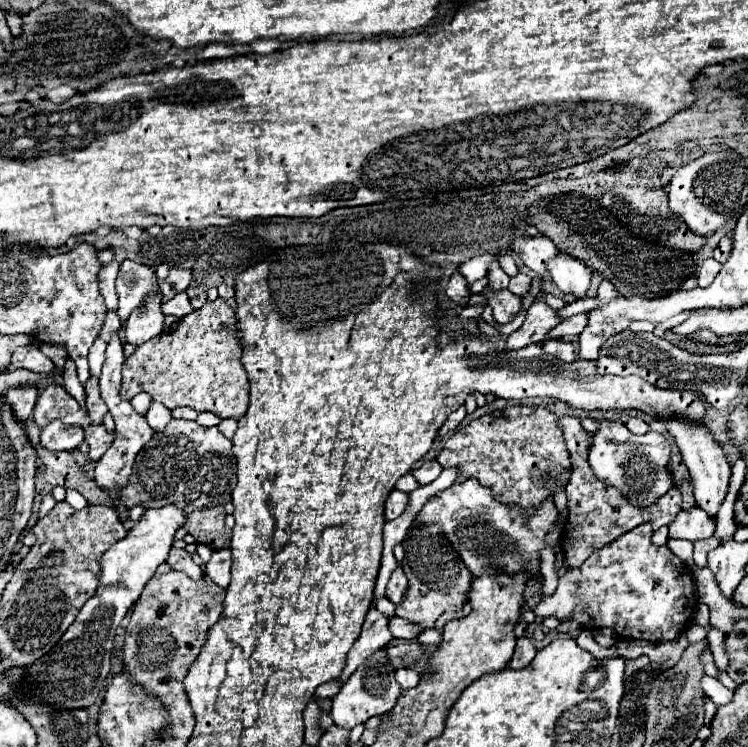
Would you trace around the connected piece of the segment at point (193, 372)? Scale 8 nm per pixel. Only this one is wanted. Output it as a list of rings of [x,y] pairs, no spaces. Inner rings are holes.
[[[225,299],[207,301],[199,311],[185,315],[177,329],[135,347],[135,353],[123,363],[121,397],[131,401],[137,393],[145,391],[153,401],[169,409],[191,407],[197,413],[211,411],[221,419],[241,419],[249,407],[249,381],[241,365],[241,343],[233,327],[233,303]]]

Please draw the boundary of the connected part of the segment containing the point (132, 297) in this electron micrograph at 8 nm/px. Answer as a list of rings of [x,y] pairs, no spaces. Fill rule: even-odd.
[[[123,261],[121,271],[117,275],[117,297],[119,297],[119,317],[121,323],[131,315],[133,309],[137,309],[143,299],[159,289],[157,277],[151,267],[135,263],[135,261]]]

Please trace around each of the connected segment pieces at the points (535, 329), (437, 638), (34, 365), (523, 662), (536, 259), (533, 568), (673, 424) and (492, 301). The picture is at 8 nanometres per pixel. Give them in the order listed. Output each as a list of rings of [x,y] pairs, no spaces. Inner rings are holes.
[[[537,299],[527,311],[527,319],[525,319],[523,327],[509,335],[507,349],[521,349],[531,343],[539,343],[545,339],[549,329],[557,327],[559,323],[561,323],[561,319],[559,319],[557,311],[551,309],[545,301]],[[519,339],[523,339],[523,341],[519,343]]]
[[[427,629],[425,633],[421,633],[421,635],[417,637],[417,641],[419,641],[421,645],[439,645],[439,643],[441,643],[441,633],[439,633],[437,629]]]
[[[27,345],[27,347],[17,347],[13,351],[13,365],[19,369],[27,369],[33,373],[49,373],[55,369],[53,361],[47,359],[37,345]]]
[[[527,637],[517,639],[515,653],[513,653],[511,661],[507,663],[507,667],[511,667],[511,669],[523,669],[523,667],[527,667],[535,659],[535,655],[537,655],[537,647],[535,647],[535,643],[531,639],[527,639]]]
[[[535,235],[535,237],[517,237],[511,243],[511,251],[515,251],[521,261],[535,271],[543,281],[549,281],[547,273],[547,263],[557,255],[557,247],[553,241],[545,235]]]
[[[469,479],[465,483],[455,483],[429,499],[415,523],[439,525],[473,575],[481,575],[487,567],[499,567],[509,573],[523,571],[529,579],[533,579],[533,575],[539,573],[537,557],[543,547],[543,537],[553,527],[555,517],[557,511],[553,499],[547,499],[541,503],[541,507],[529,511],[505,507],[491,497],[491,489],[479,485],[475,479]]]
[[[663,419],[667,431],[675,437],[683,461],[691,473],[693,479],[693,491],[695,491],[695,499],[697,505],[701,509],[705,509],[711,517],[717,517],[717,511],[727,495],[727,487],[729,487],[729,477],[731,477],[731,467],[721,451],[721,445],[713,439],[713,435],[709,433],[709,429],[703,423],[687,423],[685,419]]]
[[[485,287],[483,299],[493,309],[493,319],[497,323],[513,321],[515,315],[519,313],[519,309],[521,309],[521,297],[513,295],[507,289],[505,291],[489,291],[489,287]]]

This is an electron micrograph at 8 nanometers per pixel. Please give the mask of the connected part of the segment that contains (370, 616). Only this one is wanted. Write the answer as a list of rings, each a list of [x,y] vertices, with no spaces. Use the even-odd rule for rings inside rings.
[[[371,607],[369,613],[367,613],[367,617],[365,617],[361,635],[359,635],[359,639],[355,641],[355,645],[353,645],[351,651],[349,651],[347,667],[343,669],[341,683],[343,683],[345,679],[349,679],[349,675],[351,675],[369,655],[373,655],[375,651],[383,649],[391,639],[393,639],[393,635],[391,635],[391,631],[389,631],[389,617],[383,615],[383,613],[379,613],[375,607]]]

